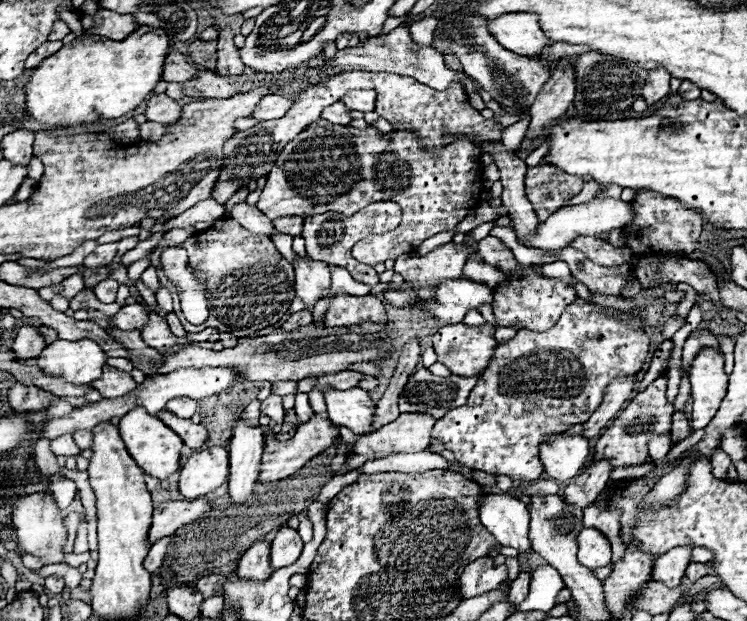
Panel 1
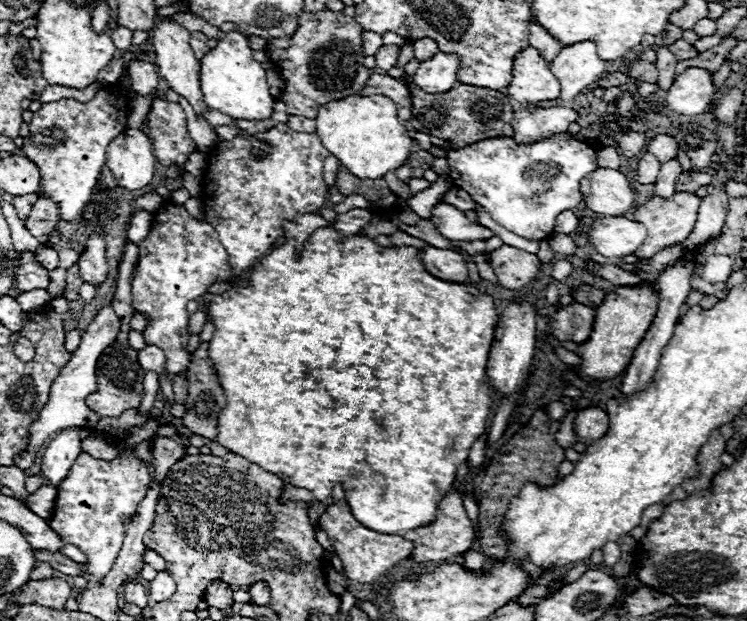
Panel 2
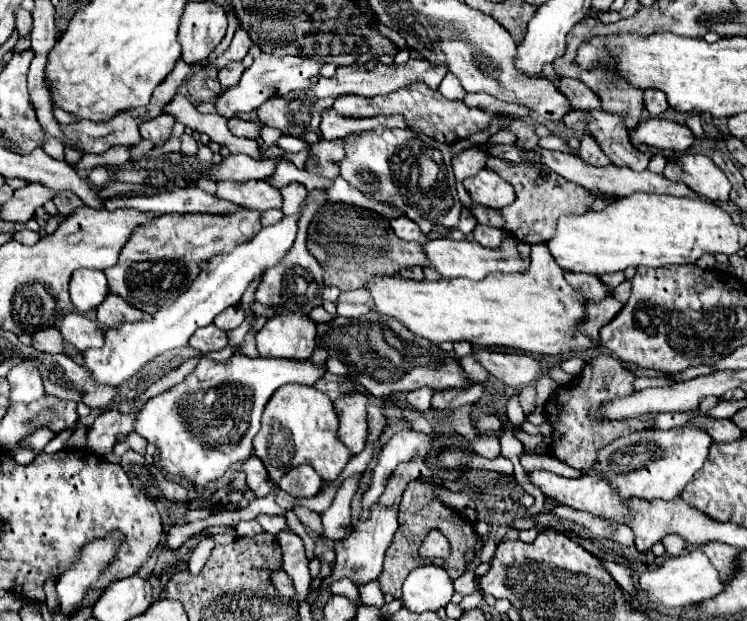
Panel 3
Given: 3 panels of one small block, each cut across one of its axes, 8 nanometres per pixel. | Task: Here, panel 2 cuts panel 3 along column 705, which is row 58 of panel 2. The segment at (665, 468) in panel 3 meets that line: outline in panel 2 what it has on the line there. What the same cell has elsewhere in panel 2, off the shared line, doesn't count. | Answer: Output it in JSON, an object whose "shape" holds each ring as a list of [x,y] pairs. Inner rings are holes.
{"shape":[[[438,52],[434,58],[420,62],[420,68],[412,76],[412,82],[428,94],[450,92],[450,88],[454,88],[458,82],[456,74],[460,70],[460,62],[462,60],[458,60],[454,54]]]}

